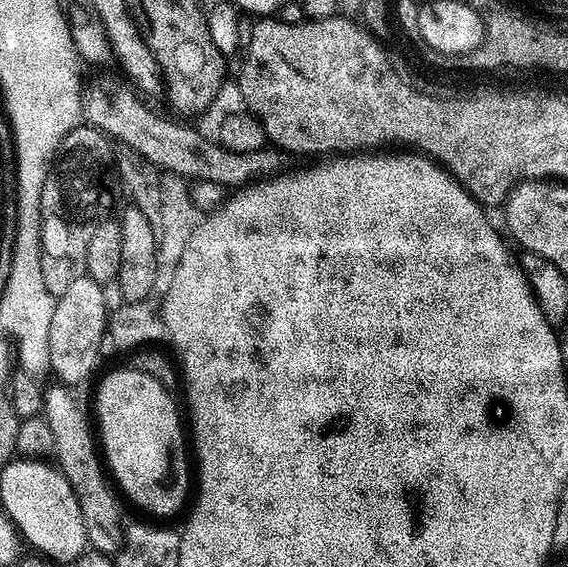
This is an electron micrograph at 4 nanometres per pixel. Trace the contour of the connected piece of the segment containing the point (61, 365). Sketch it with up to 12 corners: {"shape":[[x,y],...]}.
{"shape":[[86,276],[58,295],[49,364],[75,388],[101,362],[107,315]]}

